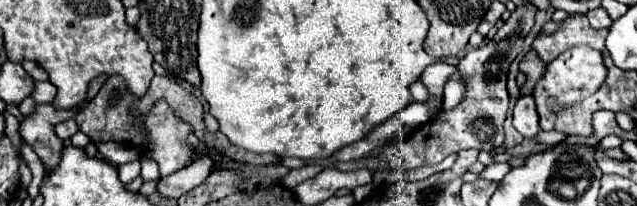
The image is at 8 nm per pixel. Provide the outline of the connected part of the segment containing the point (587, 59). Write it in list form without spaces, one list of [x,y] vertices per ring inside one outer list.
[[[573,46],[569,50],[565,50],[563,54],[559,54],[557,60],[553,60],[547,66],[547,72],[541,76],[541,80],[537,82],[533,96],[535,96],[535,104],[537,104],[537,112],[539,112],[539,124],[541,130],[555,130],[555,110],[547,104],[547,98],[553,98],[555,104],[561,106],[573,106],[585,98],[589,98],[591,94],[595,94],[601,84],[607,78],[607,70],[603,64],[603,58],[597,50],[593,50],[591,46]]]

